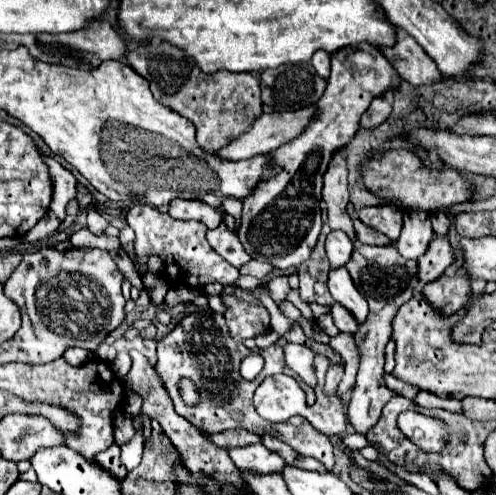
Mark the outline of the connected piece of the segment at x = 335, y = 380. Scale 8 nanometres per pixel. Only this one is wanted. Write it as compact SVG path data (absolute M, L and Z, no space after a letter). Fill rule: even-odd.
M331 361L331 369L327 369L325 385L323 385L325 393L335 393L337 391L337 385L343 377L343 371L345 371L345 365L341 361Z

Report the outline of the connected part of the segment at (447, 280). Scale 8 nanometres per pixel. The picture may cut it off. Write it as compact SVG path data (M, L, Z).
M463 275L455 277L439 277L437 281L431 281L423 287L423 295L443 313L455 313L461 307L465 307L471 297L471 279Z

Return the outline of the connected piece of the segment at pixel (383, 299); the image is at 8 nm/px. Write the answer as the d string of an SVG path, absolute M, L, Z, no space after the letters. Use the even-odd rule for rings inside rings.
M357 243L351 255L351 261L345 265L351 273L351 279L359 293L369 303L369 315L363 325L355 331L355 341L361 353L361 367L357 373L357 383L351 393L351 401L347 405L347 419L353 425L353 429L361 435L369 433L369 429L375 427L375 421L379 421L379 413L383 405L393 397L393 391L387 389L383 381L383 363L385 363L385 345L391 337L391 321L399 307L407 303L413 297L413 291L419 287L417 277L417 261L403 259L395 245L361 245Z

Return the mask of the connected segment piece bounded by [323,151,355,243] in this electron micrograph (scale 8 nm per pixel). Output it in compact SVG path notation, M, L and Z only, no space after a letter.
M335 151L329 163L329 169L325 173L325 185L323 185L323 201L327 203L329 211L329 225L331 229L345 231L351 241L355 243L355 231L353 221L347 213L349 193L347 193L347 161L341 155L341 151Z

